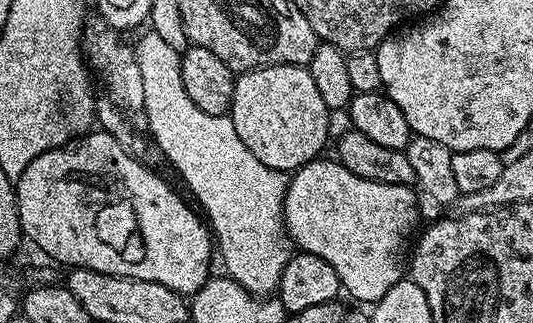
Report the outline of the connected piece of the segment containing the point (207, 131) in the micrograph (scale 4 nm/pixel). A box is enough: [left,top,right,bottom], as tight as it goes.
[136,32,287,295]

